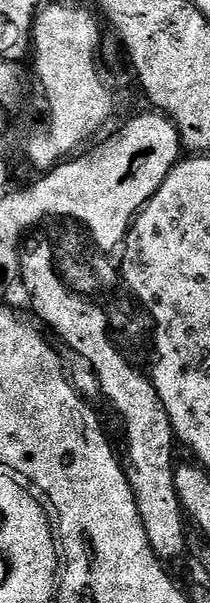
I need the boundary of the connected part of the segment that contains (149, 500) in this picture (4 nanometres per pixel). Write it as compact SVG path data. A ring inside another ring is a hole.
M29 236L20 250L19 284L24 284L25 291L32 296L33 311L92 369L100 384L100 397L108 400L109 407L120 420L120 429L124 432L122 457L126 462L128 482L154 555L164 563L183 558L189 534L184 531L186 514L174 487L176 470L172 461L174 434L170 415L166 415L166 407L162 407L151 380L132 369L131 363L116 353L115 343L108 338L107 312L103 308L100 310L85 294L69 288L57 272L56 257L47 236L36 236Z

